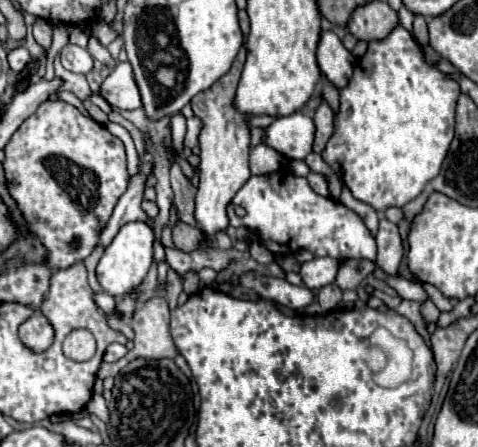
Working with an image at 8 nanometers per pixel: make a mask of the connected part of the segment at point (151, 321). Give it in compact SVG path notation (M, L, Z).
M160 296L150 298L148 302L140 304L134 310L134 316L130 318L132 330L134 330L134 348L114 363L104 365L101 373L101 365L97 376L100 379L116 377L125 367L136 358L146 360L162 360L162 358L176 358L176 348L168 332L168 316L170 308L168 302Z

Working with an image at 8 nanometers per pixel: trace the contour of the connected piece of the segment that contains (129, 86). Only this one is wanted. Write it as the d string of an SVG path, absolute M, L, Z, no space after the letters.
M118 62L110 76L104 80L100 94L108 104L120 110L142 108L142 96L138 84L134 80L134 72L130 62Z

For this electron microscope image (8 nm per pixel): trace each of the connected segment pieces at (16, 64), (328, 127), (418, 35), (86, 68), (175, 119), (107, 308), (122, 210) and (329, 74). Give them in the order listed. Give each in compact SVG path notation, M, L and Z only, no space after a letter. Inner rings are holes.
M22 46L22 48L18 48L18 50L8 52L8 62L10 62L10 68L16 70L16 74L20 74L20 72L28 66L30 54L28 54L28 50Z
M322 102L322 106L318 106L318 110L314 114L314 124L316 124L314 152L322 154L322 150L326 148L326 142L334 134L334 114L326 102Z
M424 16L414 18L414 38L426 46L428 44L428 20Z
M68 44L68 46L62 48L60 58L62 58L62 66L64 66L66 70L70 70L70 72L88 74L88 72L92 70L92 56L88 54L86 48Z
M174 114L170 118L172 122L172 146L176 148L176 152L182 154L182 140L186 134L186 118L182 114Z
M96 294L98 298L96 298L96 302L98 302L98 306L103 310L106 315L111 315L116 310L116 300L112 298L112 296L108 296L108 294Z
M150 164L140 166L140 172L132 178L132 182L128 184L128 190L124 192L124 196L118 200L112 218L108 220L106 228L100 232L100 242L98 246L108 248L112 244L112 238L118 234L118 230L126 224L126 222L134 222L134 220L144 220L150 222L152 220L142 212L140 204L142 204L142 194L144 194L144 180L150 174Z
M322 32L316 58L322 74L330 84L336 88L344 88L348 84L348 76L354 72L354 56L342 46L334 32Z

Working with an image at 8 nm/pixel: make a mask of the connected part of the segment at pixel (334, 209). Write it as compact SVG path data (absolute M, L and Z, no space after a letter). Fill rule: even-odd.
M290 172L250 176L248 182L228 202L226 214L230 226L242 226L260 234L262 244L272 254L292 254L296 250L308 250L314 256L332 256L342 262L350 258L376 258L376 240L362 218L338 200L316 194L306 178L294 176ZM238 208L244 210L244 216L240 216L240 212L234 212Z

